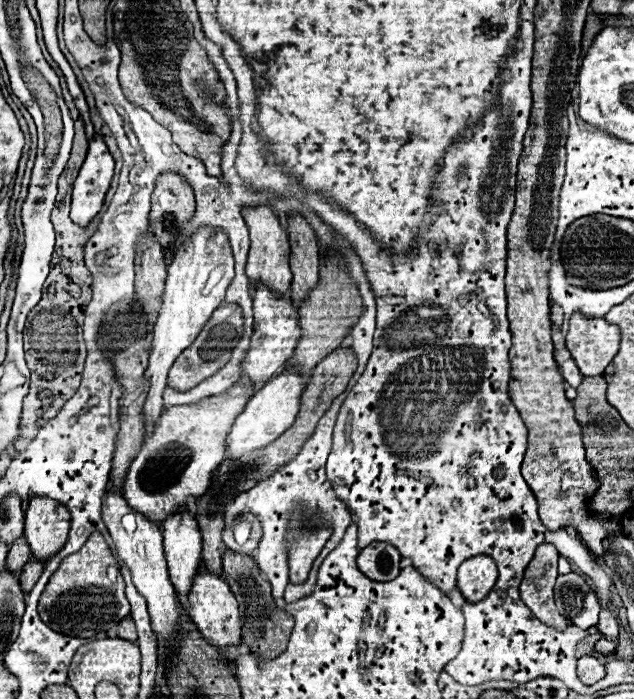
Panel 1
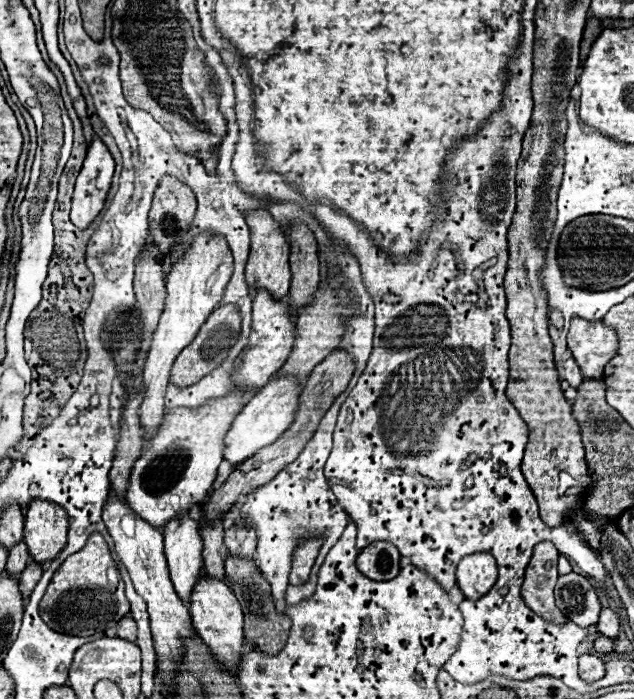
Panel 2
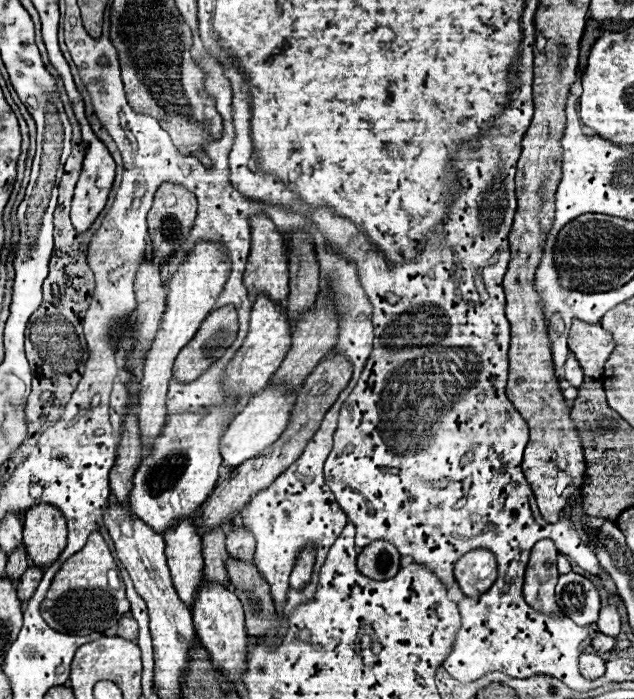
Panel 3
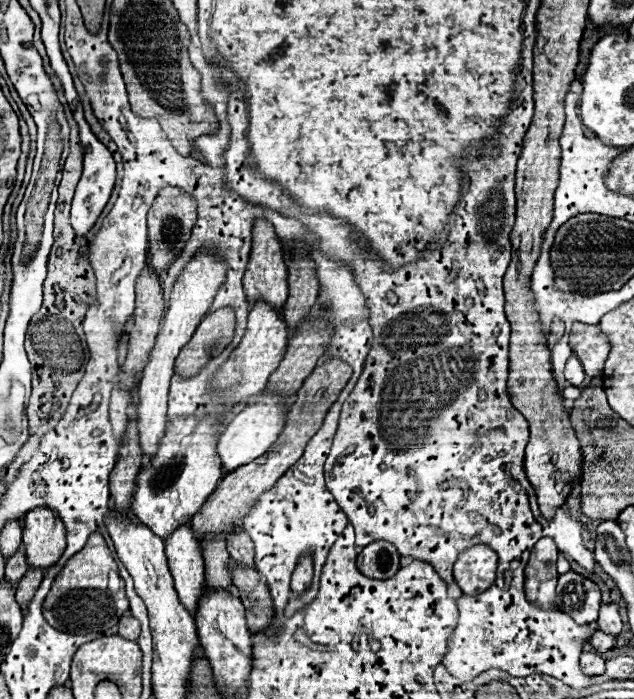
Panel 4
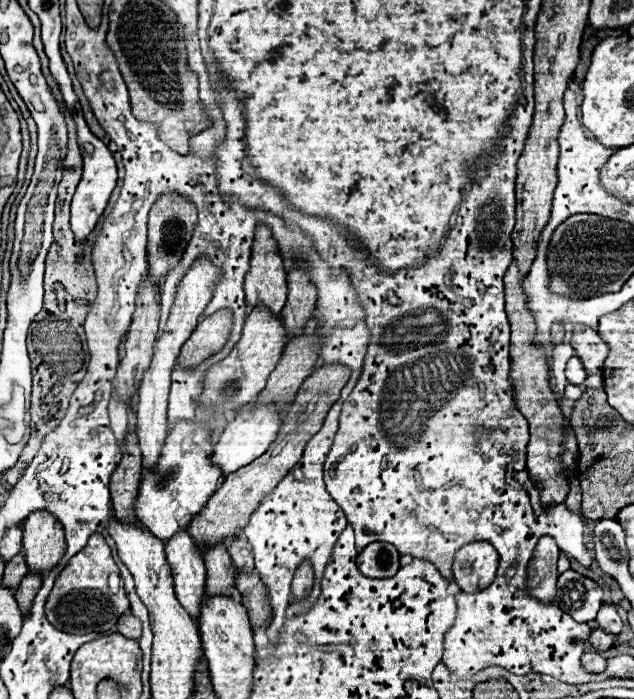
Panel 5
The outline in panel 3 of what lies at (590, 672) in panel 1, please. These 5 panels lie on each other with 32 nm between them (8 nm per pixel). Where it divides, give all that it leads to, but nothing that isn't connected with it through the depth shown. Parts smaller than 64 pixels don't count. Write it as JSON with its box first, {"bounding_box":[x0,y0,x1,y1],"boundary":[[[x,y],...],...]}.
{"bounding_box":[580,652,604,680],"boundary":[[[584,652],[584,654],[580,656],[580,672],[582,672],[584,678],[588,678],[588,680],[600,678],[600,676],[604,674],[604,660],[602,660],[598,654]]]}

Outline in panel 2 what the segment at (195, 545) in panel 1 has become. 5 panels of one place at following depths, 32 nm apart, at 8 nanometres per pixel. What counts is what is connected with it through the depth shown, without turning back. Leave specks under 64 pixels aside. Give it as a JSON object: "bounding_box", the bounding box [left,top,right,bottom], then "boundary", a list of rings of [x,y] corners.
{"bounding_box":[164,516,202,602],"boundary":[[[190,516],[176,518],[176,522],[170,522],[164,530],[164,544],[174,588],[184,602],[190,602],[196,580],[202,576],[202,538],[198,522]]]}

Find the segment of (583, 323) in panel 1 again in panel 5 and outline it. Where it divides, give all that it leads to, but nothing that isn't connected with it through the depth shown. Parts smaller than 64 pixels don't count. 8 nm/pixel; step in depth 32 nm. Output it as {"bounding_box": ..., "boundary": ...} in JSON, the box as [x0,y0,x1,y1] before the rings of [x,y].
{"bounding_box":[572,328,608,374],"boundary":[[[576,328],[572,334],[572,346],[588,374],[602,374],[602,364],[608,354],[608,346],[596,334],[594,328]]]}

